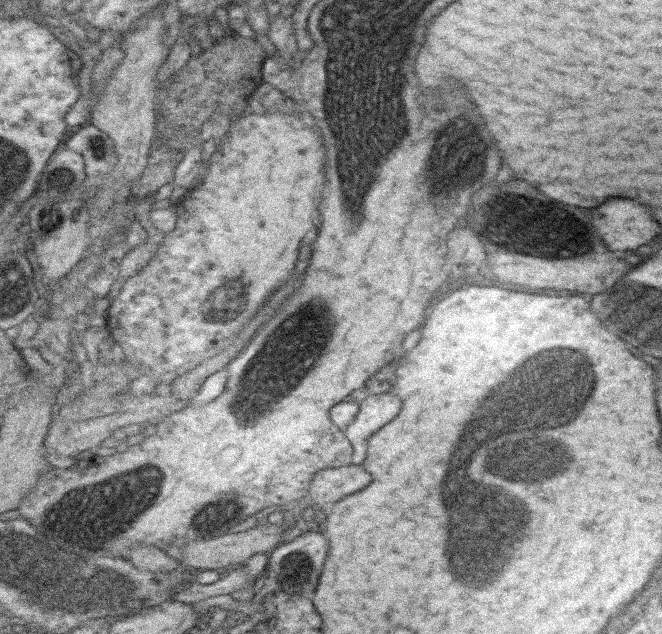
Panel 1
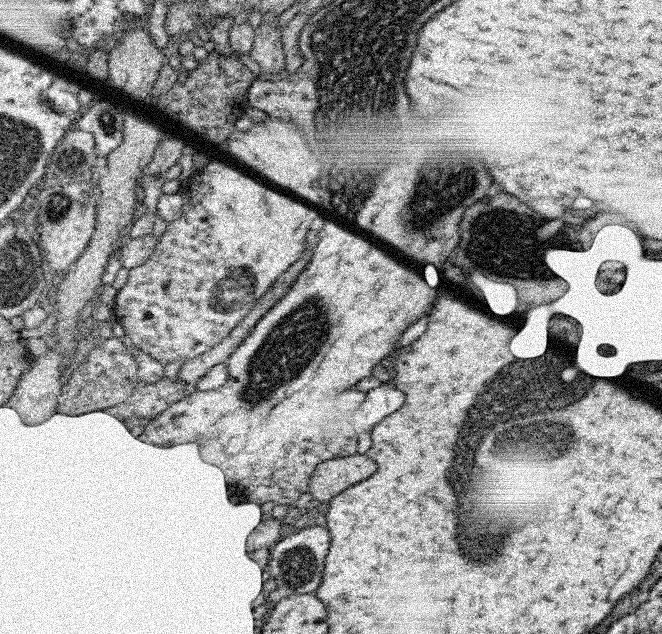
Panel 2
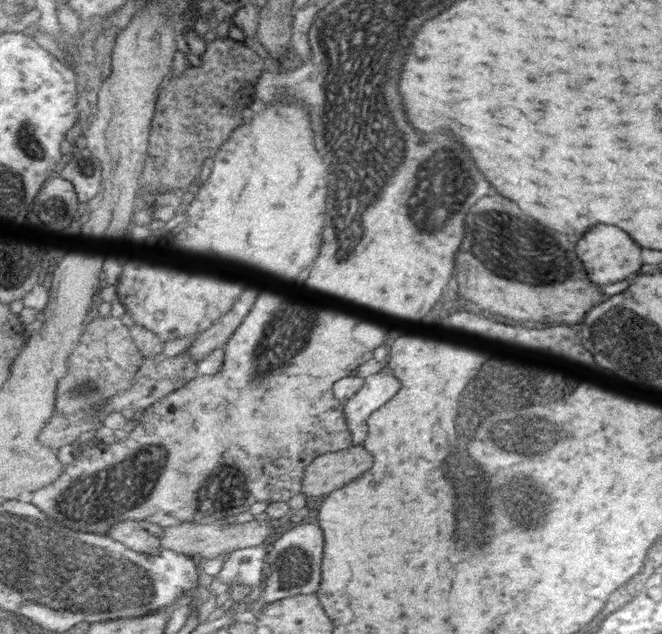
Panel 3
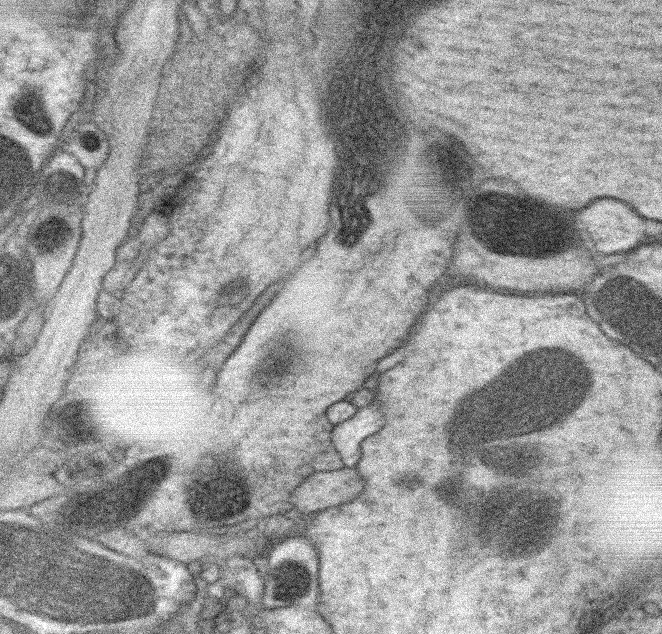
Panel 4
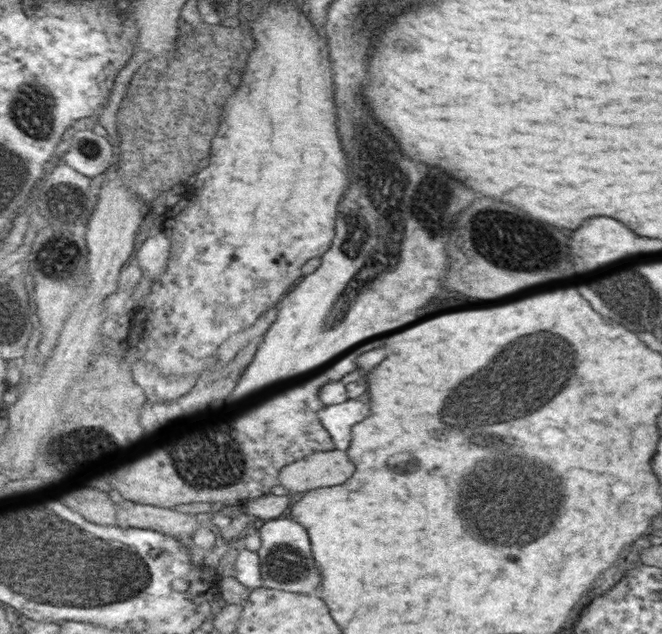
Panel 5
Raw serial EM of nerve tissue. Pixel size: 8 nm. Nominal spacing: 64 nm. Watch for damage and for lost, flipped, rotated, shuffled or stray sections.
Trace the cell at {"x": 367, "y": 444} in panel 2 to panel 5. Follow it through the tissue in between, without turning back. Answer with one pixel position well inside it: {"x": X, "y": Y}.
{"x": 337, "y": 419}

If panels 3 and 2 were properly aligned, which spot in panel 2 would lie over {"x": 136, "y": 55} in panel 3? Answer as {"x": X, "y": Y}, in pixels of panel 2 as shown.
{"x": 127, "y": 62}

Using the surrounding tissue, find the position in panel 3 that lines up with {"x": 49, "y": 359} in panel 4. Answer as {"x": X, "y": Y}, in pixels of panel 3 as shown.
{"x": 56, "y": 331}

